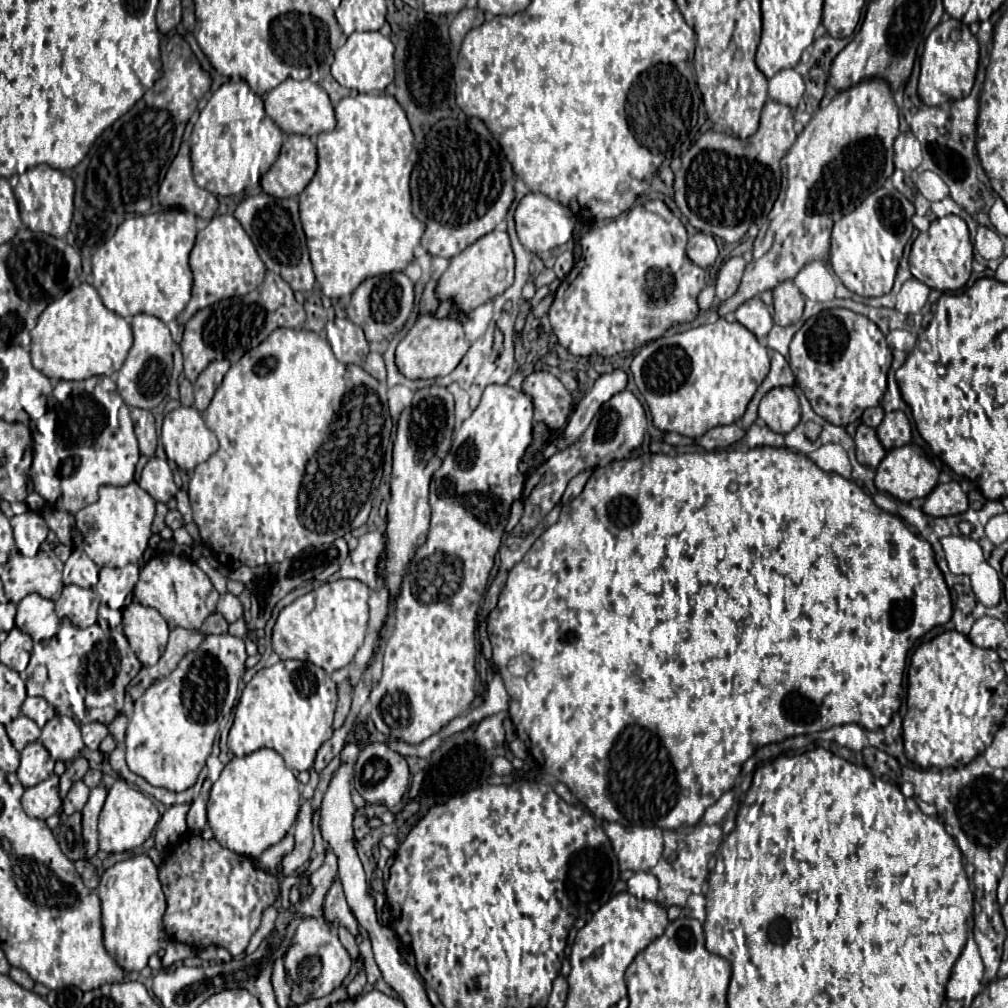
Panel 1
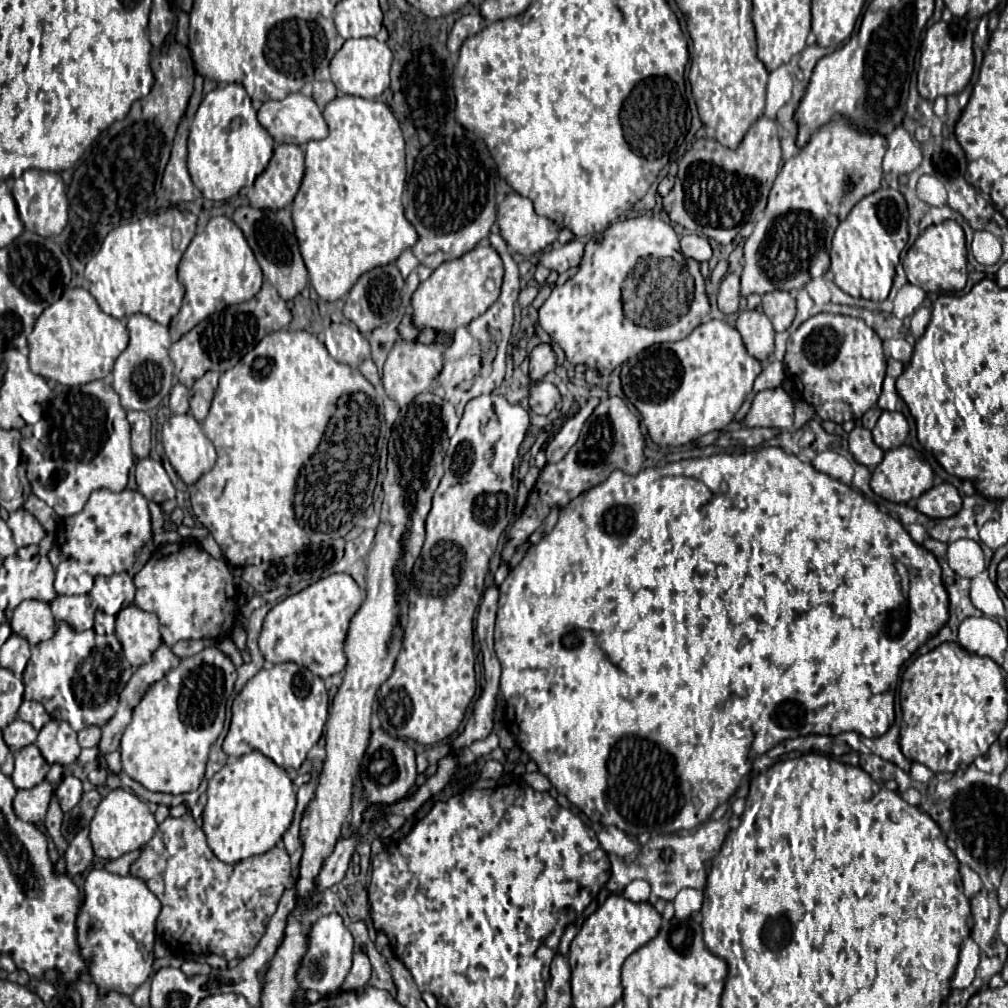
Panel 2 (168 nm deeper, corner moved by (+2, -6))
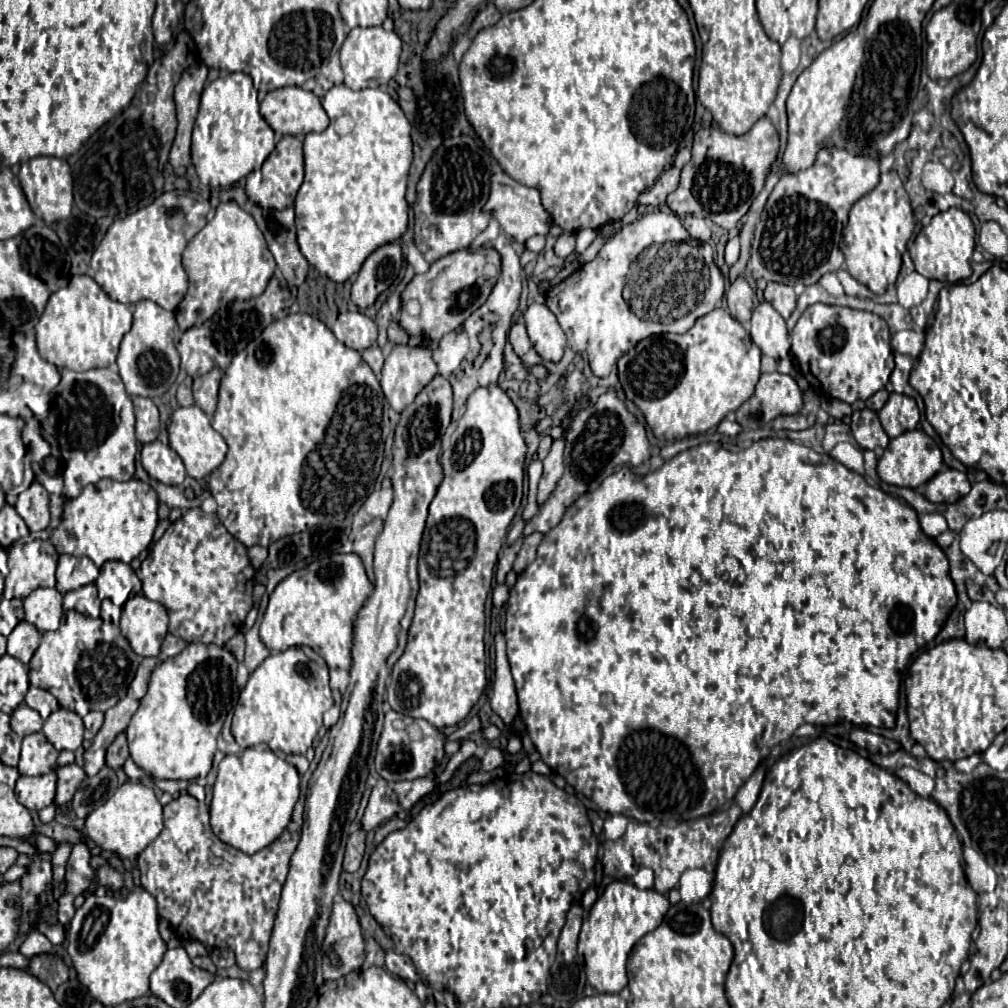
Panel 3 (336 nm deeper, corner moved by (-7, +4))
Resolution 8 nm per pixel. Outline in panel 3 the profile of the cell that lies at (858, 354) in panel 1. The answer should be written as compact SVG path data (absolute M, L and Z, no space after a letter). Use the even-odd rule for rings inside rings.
M810 305L790 333L792 355L816 393L854 403L880 391L894 369L890 331L882 317L850 307Z

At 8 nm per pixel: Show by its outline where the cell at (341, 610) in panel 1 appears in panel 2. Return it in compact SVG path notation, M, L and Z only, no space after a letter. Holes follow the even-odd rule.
M347 573L329 575L309 585L301 593L283 599L267 613L263 631L259 635L259 649L265 661L271 663L293 661L307 667L321 679L327 679L343 671L347 665L347 657L343 651L347 629L355 611L359 611L361 603L363 591Z

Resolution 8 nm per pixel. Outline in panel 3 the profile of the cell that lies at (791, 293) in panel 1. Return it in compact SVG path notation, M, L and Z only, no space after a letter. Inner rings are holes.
M768 283L768 287L764 289L764 299L784 317L788 319L790 313L796 307L796 293L790 285L784 283Z

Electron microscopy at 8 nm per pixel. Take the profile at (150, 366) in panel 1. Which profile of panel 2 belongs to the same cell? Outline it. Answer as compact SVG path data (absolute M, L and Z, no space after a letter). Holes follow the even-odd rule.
M131 315L127 319L127 331L129 331L129 345L127 349L117 357L115 369L113 369L113 389L121 397L121 405L129 411L151 411L155 409L163 397L171 389L173 379L173 363L169 359L169 331L167 327L159 325L157 321L149 319L147 315Z

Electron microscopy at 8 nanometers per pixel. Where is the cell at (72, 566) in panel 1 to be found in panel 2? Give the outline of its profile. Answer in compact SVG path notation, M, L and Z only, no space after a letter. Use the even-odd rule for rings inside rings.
M65 559L57 567L55 591L59 595L81 595L81 593L89 593L91 587L93 587L93 577L87 575L87 571L83 571L81 565L75 559Z

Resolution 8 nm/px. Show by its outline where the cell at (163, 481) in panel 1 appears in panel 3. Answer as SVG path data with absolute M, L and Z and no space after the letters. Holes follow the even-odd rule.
M158 439L142 447L140 461L152 479L166 485L180 485L186 477L186 469L178 453L172 451L168 445L160 443Z

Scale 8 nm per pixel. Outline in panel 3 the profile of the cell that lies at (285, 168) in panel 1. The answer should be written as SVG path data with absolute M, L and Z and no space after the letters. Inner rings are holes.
M282 137L276 143L276 149L268 155L260 171L252 171L246 177L246 195L252 203L256 203L262 209L286 209L292 207L294 197L302 185L304 177L304 155L302 155L302 143L296 137Z

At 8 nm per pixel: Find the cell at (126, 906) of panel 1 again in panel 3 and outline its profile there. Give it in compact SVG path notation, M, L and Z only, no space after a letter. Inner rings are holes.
M142 887L130 891L126 899L90 893L84 905L76 909L66 939L66 951L80 983L108 1007L142 997L148 991L150 973L166 953L166 943L158 933L156 899Z

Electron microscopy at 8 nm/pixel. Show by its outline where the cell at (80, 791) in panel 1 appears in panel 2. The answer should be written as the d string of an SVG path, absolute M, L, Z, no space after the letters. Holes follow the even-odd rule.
M67 775L57 787L57 799L61 803L61 809L71 811L71 807L75 807L81 797L83 797L83 783L77 777Z

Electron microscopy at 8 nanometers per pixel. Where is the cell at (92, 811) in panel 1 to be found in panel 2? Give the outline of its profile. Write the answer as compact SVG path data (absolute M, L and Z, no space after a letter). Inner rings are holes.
M83 829L75 835L75 839L69 843L65 851L65 861L67 861L67 873L77 875L83 873L87 867L93 863L93 847L89 841L89 829Z

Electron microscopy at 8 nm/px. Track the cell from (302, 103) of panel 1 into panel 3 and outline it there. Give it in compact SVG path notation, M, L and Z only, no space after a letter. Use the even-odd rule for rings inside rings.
M282 87L270 91L260 103L266 123L280 135L304 137L328 127L328 115L320 99L302 87Z

